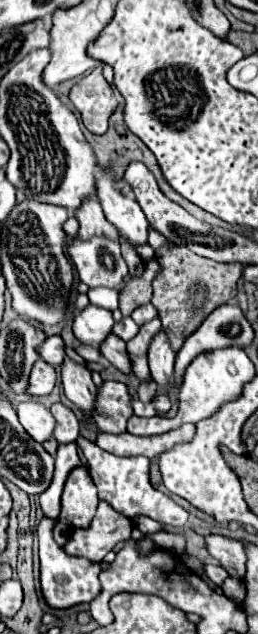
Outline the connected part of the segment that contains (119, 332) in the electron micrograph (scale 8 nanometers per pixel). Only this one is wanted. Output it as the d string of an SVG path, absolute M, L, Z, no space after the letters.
M122 318L120 322L116 322L112 326L112 334L116 334L118 338L122 338L124 342L128 342L130 338L134 338L138 332L138 324L134 324L132 318Z

